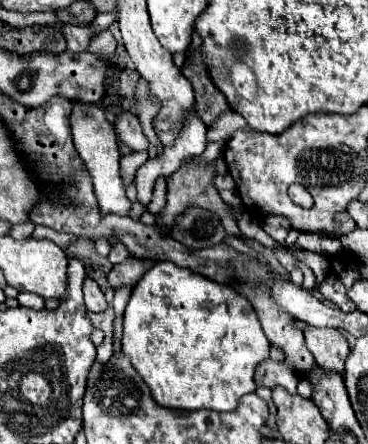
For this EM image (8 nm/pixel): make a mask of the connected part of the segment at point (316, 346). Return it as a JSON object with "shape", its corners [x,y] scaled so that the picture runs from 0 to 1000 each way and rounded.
{"shape":[[[826,736],[826,768],[859,818],[886,836],[935,836],[935,813],[951,795],[946,768],[918,741],[897,736]]]}

